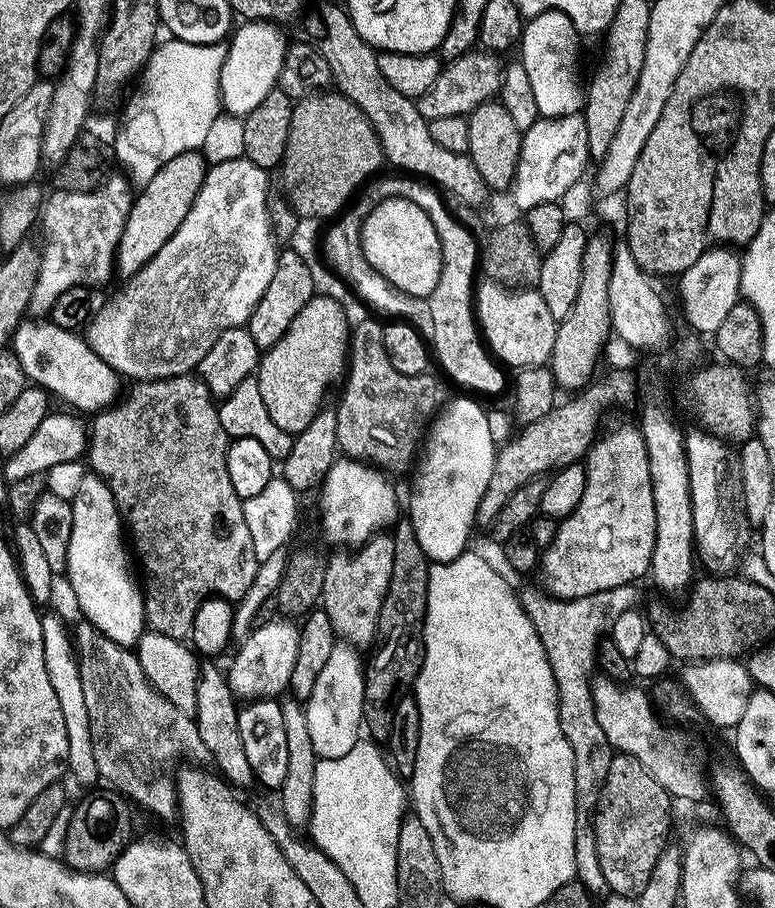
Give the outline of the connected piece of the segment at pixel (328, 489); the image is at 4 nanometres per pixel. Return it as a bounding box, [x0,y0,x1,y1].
[319,458,402,549]

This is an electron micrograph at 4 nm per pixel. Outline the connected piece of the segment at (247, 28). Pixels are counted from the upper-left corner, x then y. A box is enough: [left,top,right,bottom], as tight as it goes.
[220,21,288,118]

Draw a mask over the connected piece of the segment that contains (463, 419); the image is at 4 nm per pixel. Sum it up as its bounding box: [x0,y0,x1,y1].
[410,400,498,564]

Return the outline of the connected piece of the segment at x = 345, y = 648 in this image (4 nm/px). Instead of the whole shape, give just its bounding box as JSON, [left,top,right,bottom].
[306,642,366,760]

